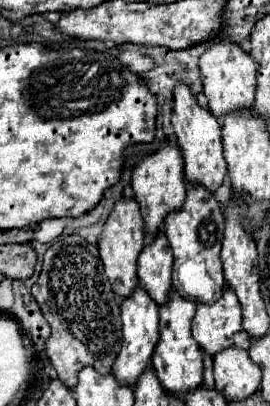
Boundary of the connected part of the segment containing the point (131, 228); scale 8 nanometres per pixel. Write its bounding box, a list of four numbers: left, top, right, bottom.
[99,197,145,299]

